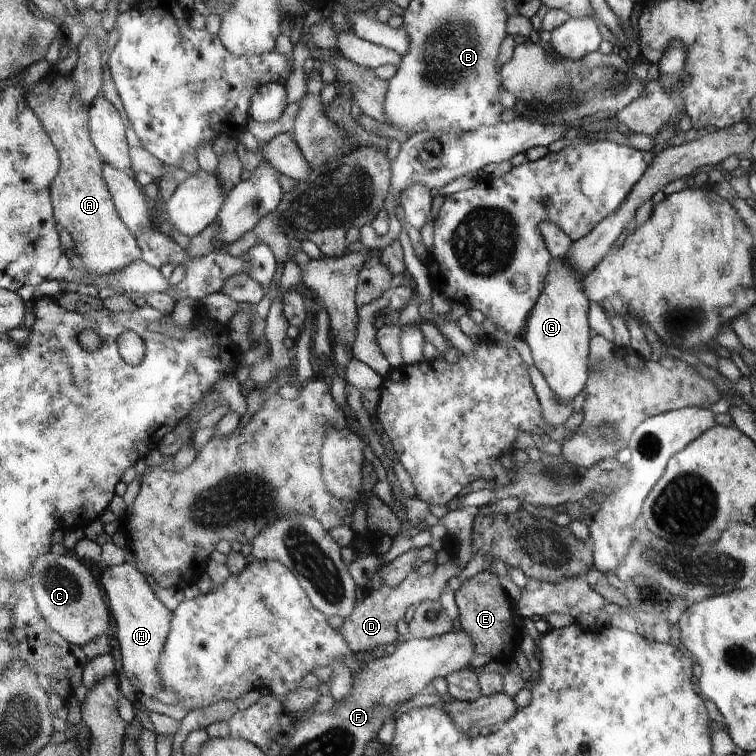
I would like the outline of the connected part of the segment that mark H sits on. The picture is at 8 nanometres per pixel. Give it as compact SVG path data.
M124 563L108 568L101 577L105 591L108 592L112 614L116 618L114 638L122 651L125 675L135 687L138 696L156 698L158 692L165 690L161 671L163 654L167 650L175 611L170 610L152 590L148 578L134 563Z

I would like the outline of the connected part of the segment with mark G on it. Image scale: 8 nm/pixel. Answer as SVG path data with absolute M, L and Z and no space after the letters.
M555 260L555 270L550 273L521 336L532 352L534 366L542 372L556 398L560 402L570 402L584 390L588 378L588 300L584 296L584 286L580 288L578 284L576 270L566 260Z

